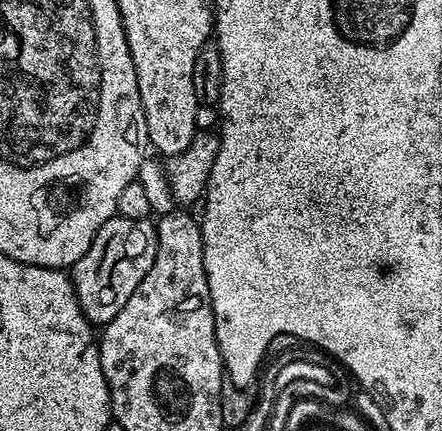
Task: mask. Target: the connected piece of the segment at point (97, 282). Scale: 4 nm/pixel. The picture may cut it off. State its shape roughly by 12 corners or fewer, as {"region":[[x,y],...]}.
{"region":[[113,217],[72,268],[91,324],[104,328],[156,260],[150,218]]}

